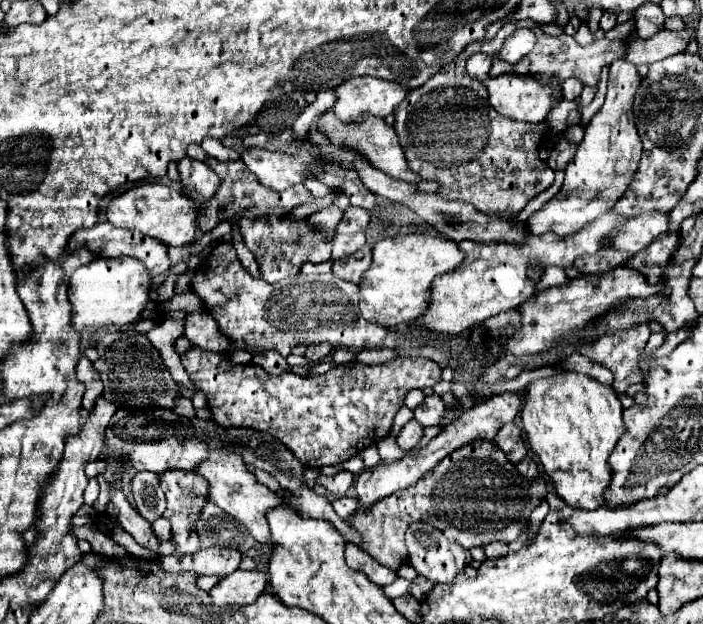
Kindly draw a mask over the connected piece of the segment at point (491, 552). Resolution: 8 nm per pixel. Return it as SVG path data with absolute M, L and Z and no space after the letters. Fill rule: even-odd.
M490 542L488 546L484 546L484 552L488 558L500 558L500 556L508 554L508 544L506 542Z

